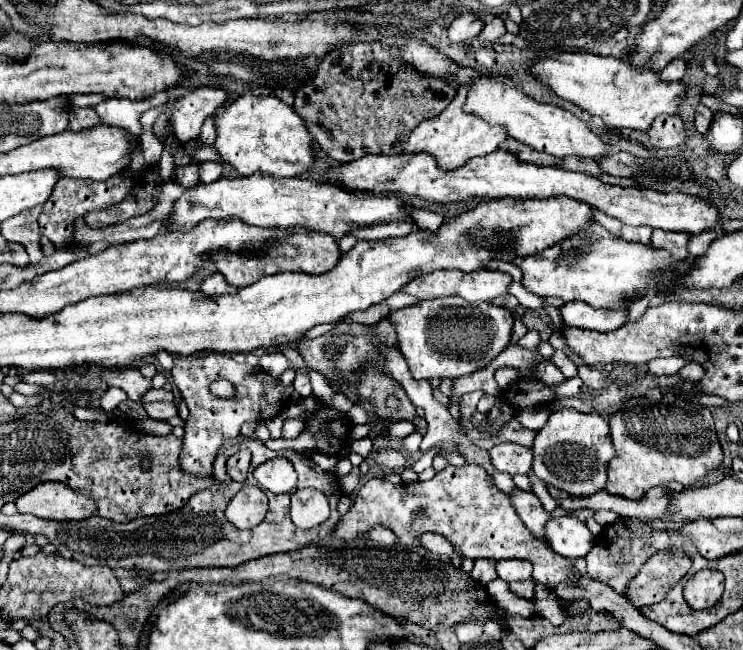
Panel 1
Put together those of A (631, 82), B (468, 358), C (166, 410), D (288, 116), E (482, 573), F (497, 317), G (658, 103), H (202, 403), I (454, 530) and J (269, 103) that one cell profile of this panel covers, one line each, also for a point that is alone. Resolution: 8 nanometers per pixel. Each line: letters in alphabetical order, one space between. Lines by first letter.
A G
B F
C
D J
E
H
I

